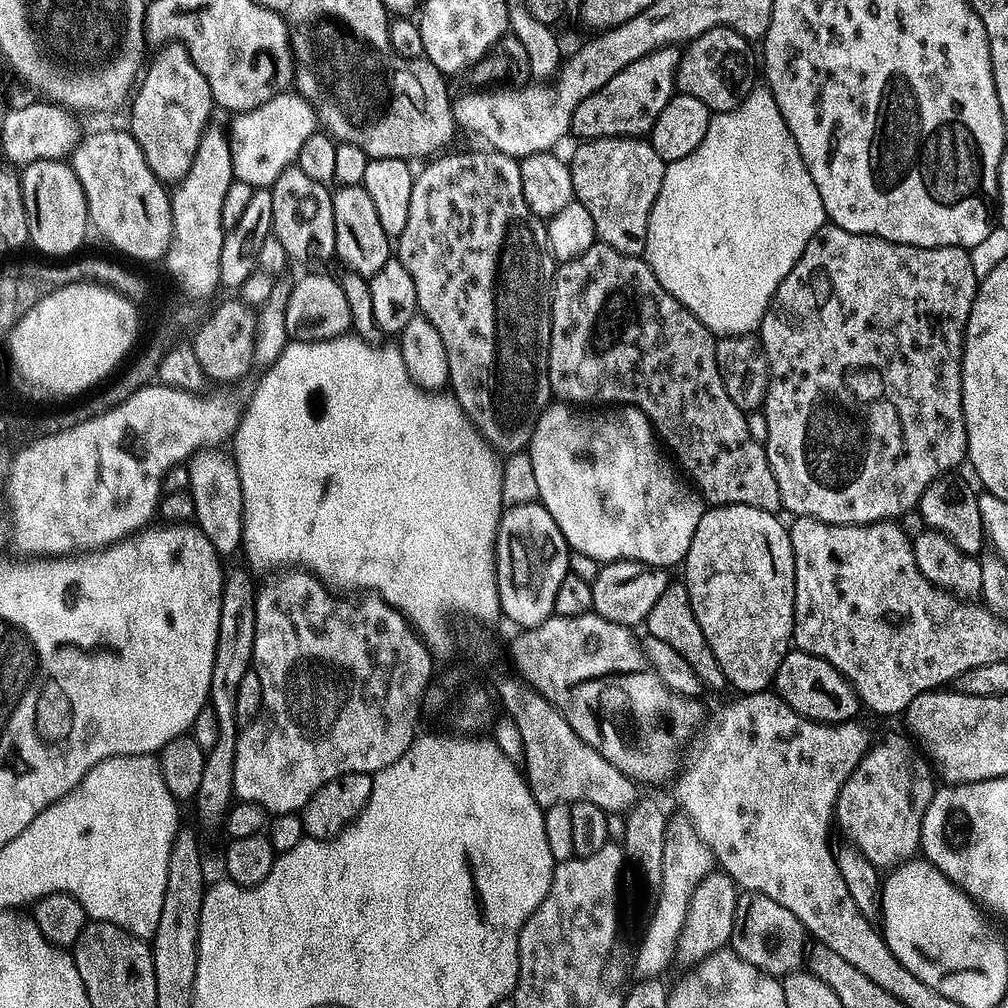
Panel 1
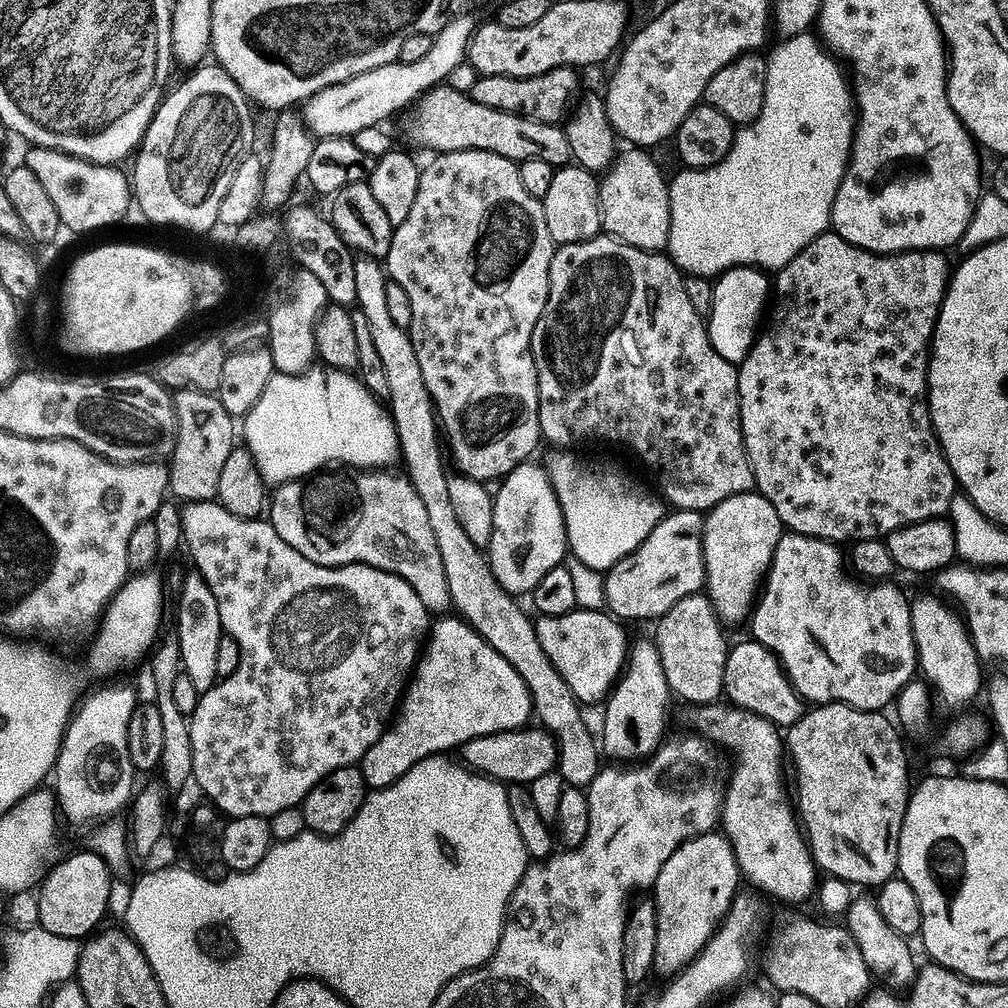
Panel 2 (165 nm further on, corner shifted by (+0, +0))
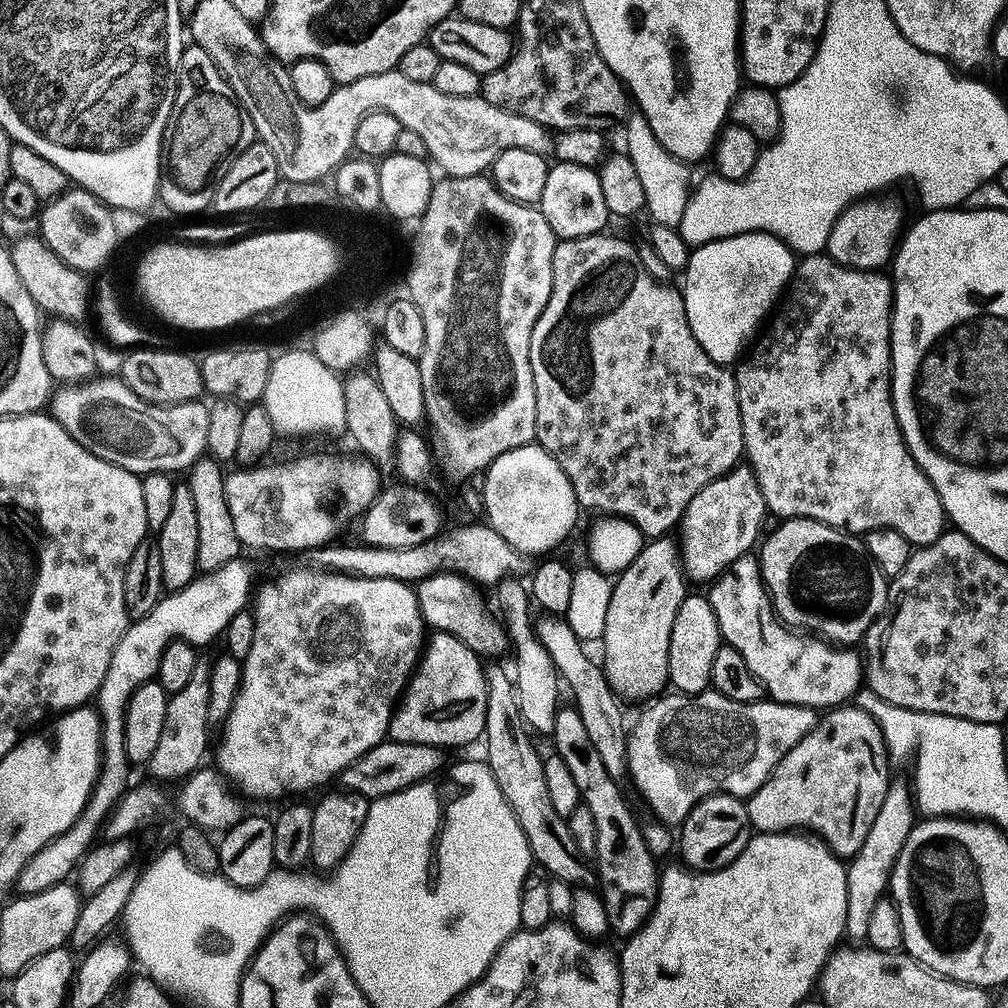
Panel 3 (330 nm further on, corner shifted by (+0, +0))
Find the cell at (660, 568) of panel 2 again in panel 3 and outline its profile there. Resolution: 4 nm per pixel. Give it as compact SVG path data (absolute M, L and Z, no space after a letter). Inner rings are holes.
M736 467L718 482L706 486L706 490L702 490L702 494L698 494L686 510L678 544L689 581L696 583L697 580L707 585L719 580L727 568L749 555L761 543L764 523L770 520L770 513L766 498L762 498L762 486L758 486L755 471L744 467Z

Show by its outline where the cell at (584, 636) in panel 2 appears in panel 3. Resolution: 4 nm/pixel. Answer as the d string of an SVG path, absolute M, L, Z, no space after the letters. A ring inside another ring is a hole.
M439 572L419 581L415 589L424 623L433 633L453 636L481 658L500 656L506 648L505 625L488 613L488 604L480 597L481 589L466 576L455 572Z

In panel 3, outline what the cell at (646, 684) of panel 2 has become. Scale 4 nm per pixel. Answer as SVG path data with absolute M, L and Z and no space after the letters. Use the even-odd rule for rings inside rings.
M656 538L645 543L640 557L619 573L607 611L602 667L609 686L621 701L648 702L669 687L670 634L674 634L678 610L682 610L682 602L690 594L688 587L690 581L682 563L682 552L672 538Z

